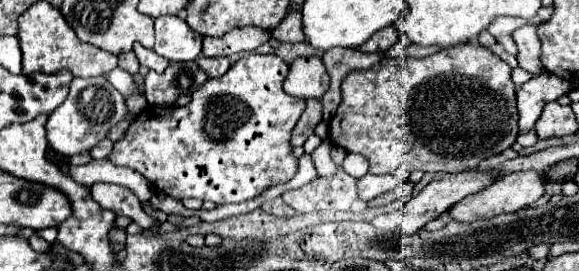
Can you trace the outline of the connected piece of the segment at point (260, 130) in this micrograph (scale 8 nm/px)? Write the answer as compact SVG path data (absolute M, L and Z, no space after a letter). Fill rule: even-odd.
M247 54L243 58L239 58L235 64L231 64L231 68L225 72L225 76L219 76L219 78L211 78L209 82L205 82L201 88L197 88L193 94L191 94L191 102L187 106L147 106L139 116L137 116L137 122L133 120L129 130L125 132L125 136L115 142L113 146L113 152L109 156L109 162L113 162L115 166L127 166L127 168L133 168L137 170L139 174L143 174L151 186L161 192L161 194L167 194L175 200L183 200L183 198L199 198L199 200L211 200L215 202L217 206L219 204L227 204L227 202L243 202L243 200L251 200L255 196L259 196L263 190L267 190L269 186L275 186L275 184L285 184L291 180L291 176L297 172L297 158L293 156L291 152L291 144L289 144L289 138L291 138L291 130L295 128L299 116L303 114L305 110L305 102L301 102L299 98L293 98L289 94L283 92L283 80L287 76L287 64L279 58L279 56L273 56L273 54Z

